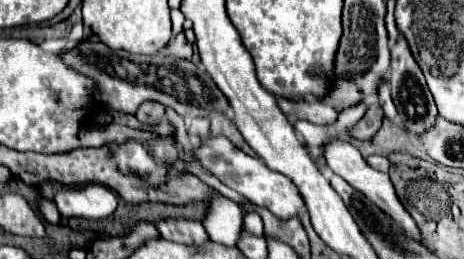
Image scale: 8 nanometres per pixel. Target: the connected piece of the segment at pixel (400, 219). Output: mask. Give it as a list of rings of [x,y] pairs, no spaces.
[[[334,139],[332,143],[326,145],[324,157],[326,157],[326,161],[328,161],[328,167],[330,167],[334,173],[338,173],[342,179],[346,179],[356,191],[360,191],[360,193],[362,193],[366,199],[370,199],[376,207],[380,207],[392,221],[396,221],[396,223],[404,229],[406,235],[410,235],[410,237],[416,239],[418,243],[424,243],[424,241],[422,241],[422,235],[420,235],[420,231],[418,231],[418,227],[416,227],[416,221],[412,219],[412,215],[408,215],[408,211],[406,211],[404,205],[400,203],[400,199],[398,199],[398,195],[396,195],[396,191],[394,191],[394,185],[392,185],[388,173],[374,171],[374,169],[366,163],[366,159],[360,155],[360,151],[358,151],[356,147],[352,147],[348,141]]]

